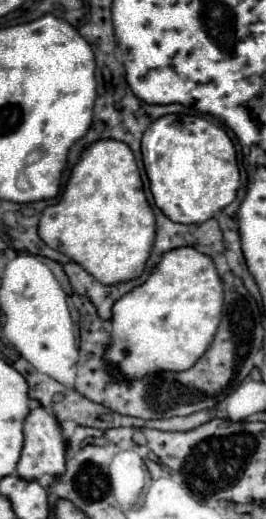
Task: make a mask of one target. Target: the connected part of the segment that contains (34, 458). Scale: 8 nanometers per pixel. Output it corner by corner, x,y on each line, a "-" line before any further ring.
42,407
34,409
24,421
24,449
16,469
18,477
26,481
38,481
42,475
60,477
64,473
64,461
66,461
66,441
58,419
46,413

